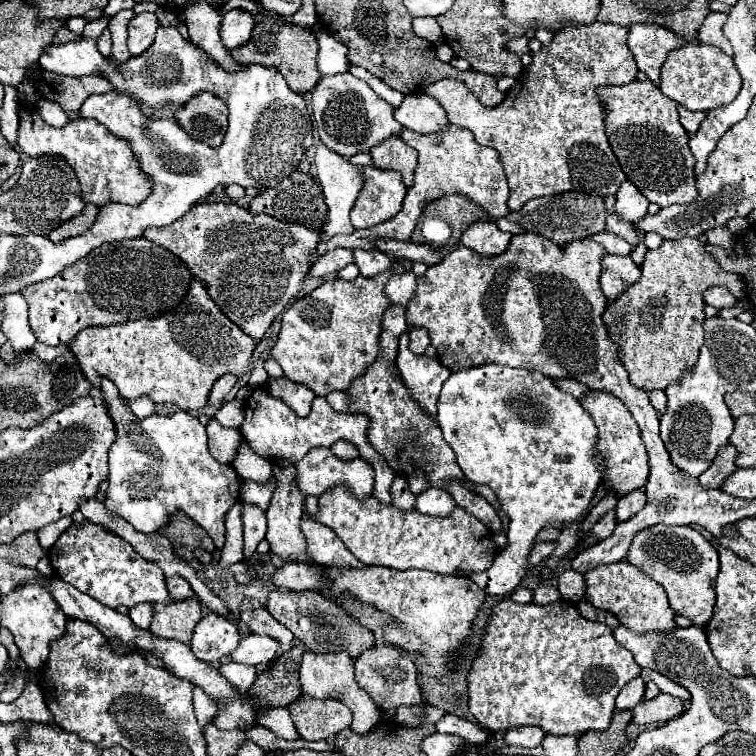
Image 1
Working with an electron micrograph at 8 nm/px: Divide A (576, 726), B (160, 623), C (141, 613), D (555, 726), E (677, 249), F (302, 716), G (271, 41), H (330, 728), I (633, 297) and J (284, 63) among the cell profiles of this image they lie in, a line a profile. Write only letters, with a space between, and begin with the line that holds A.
A D
B
C
E I
F H
G J

